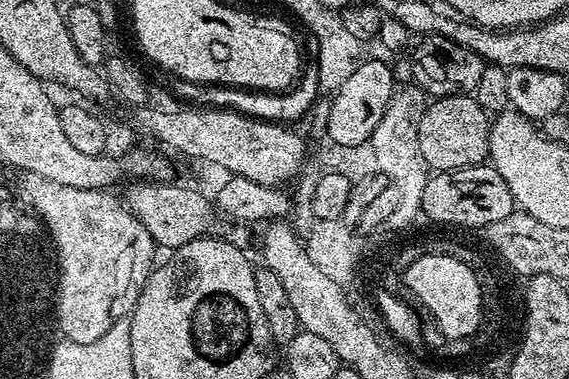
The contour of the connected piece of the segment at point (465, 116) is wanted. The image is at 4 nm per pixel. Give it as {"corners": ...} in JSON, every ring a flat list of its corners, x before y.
{"corners":[[454,94,430,101,418,129,418,147,422,159,435,172,460,170,484,163,489,156,490,123,487,111,477,104,474,95]]}

